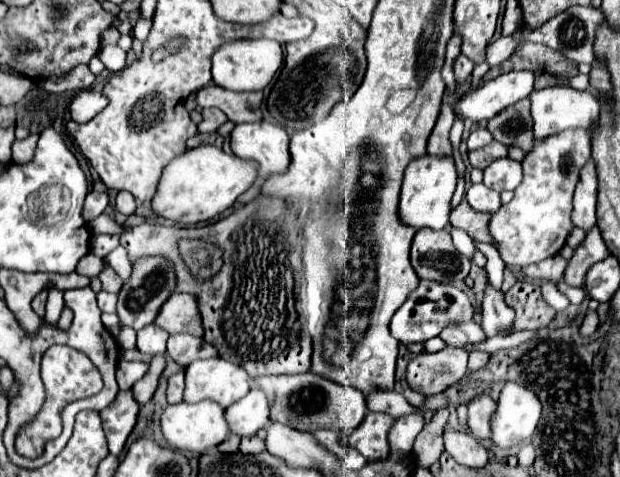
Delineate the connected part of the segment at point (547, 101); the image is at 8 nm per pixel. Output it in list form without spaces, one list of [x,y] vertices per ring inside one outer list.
[[[553,86],[553,88],[543,88],[543,90],[537,90],[537,92],[531,92],[533,132],[535,132],[537,142],[541,142],[541,140],[545,140],[545,138],[549,138],[557,132],[563,132],[567,128],[583,128],[583,130],[589,132],[599,120],[599,110],[601,110],[599,98],[591,90],[579,92],[579,90],[573,90],[573,88]]]

